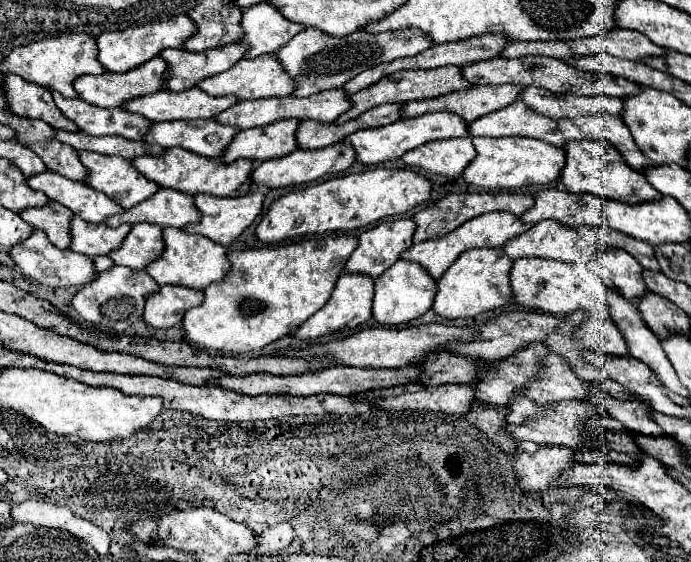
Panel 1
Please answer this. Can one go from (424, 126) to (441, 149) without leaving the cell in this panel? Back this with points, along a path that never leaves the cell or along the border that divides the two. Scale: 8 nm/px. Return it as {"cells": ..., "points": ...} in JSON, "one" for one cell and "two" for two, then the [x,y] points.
{"cells":"two","points":[[400,162],[401,157],[406,152],[409,152],[414,148],[418,148],[418,146],[423,146],[424,144],[433,142],[434,140],[469,137]]}

